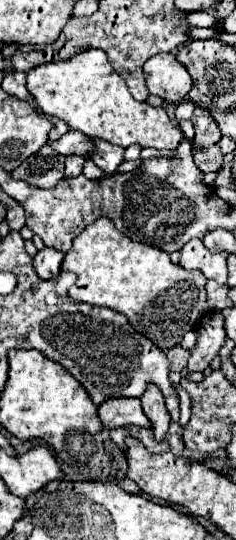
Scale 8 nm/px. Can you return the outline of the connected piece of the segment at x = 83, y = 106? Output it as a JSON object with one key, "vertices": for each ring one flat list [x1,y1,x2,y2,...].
{"vertices":[[91,48,91,50,85,50,77,56,73,56,71,60,37,66,35,70,27,72,27,88,35,96,35,104,45,114,51,114,51,116,65,120,71,130,79,130,87,136,103,138,103,140,107,140,111,144,119,144,123,148,127,148,131,144,139,144,141,148,151,146,151,148,159,148,159,150,163,150,163,148,173,150,183,140,183,132,169,120,169,116,163,108,153,108,147,102,137,102,131,96,127,84,123,82,123,78,119,74,115,74,115,70,109,64,107,54,103,50]]}

